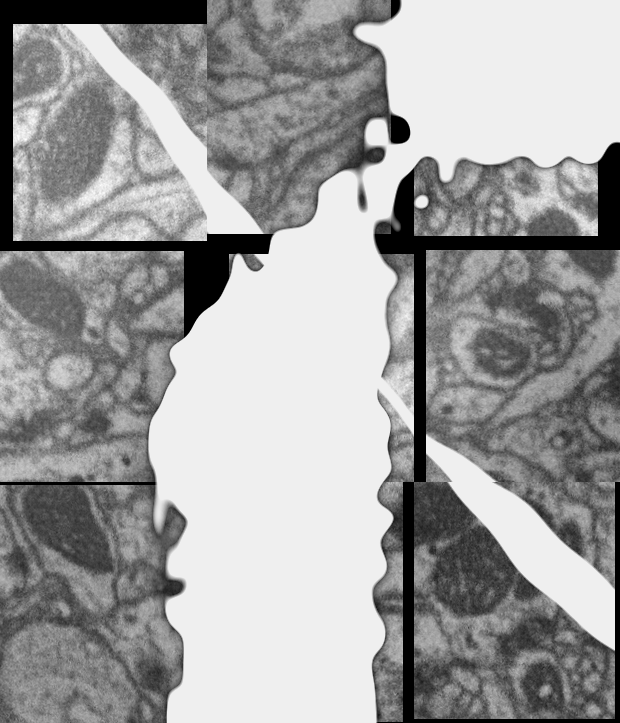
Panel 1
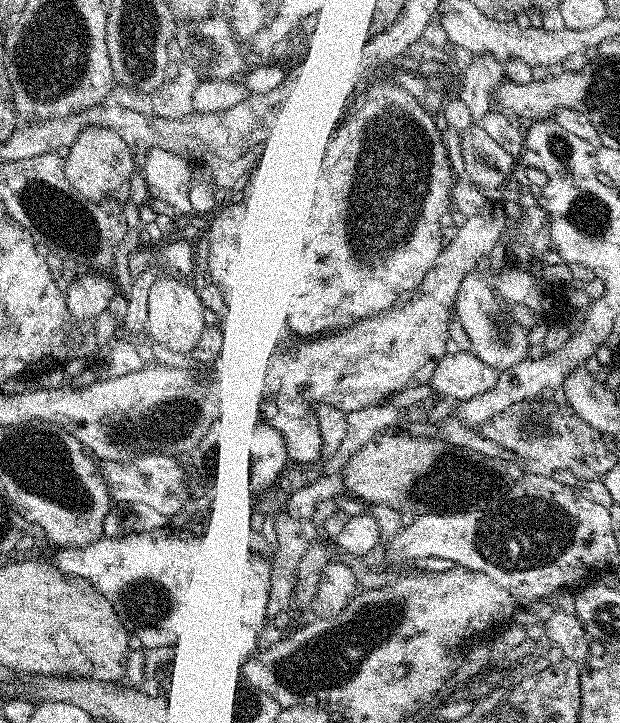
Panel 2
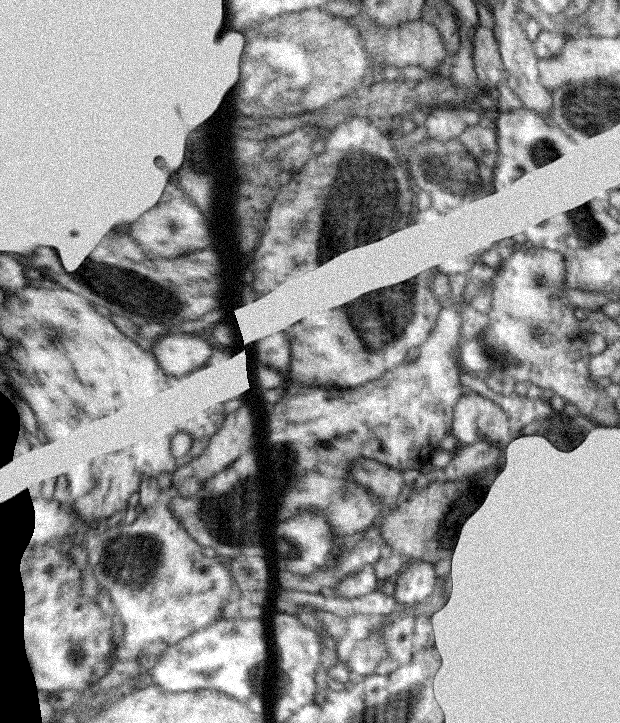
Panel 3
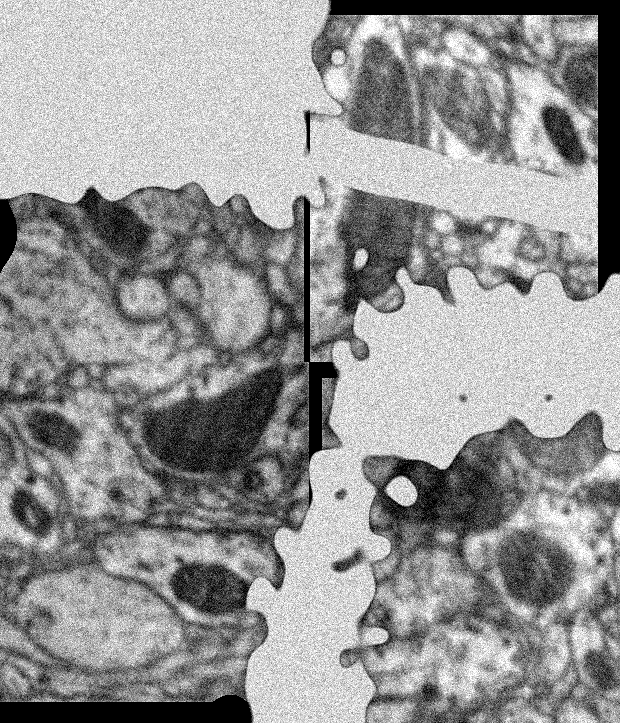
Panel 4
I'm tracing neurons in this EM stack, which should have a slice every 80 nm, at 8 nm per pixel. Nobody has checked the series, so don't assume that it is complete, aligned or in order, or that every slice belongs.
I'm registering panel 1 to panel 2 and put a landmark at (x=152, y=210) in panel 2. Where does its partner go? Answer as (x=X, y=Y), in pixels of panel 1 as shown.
(x=145, y=264)

